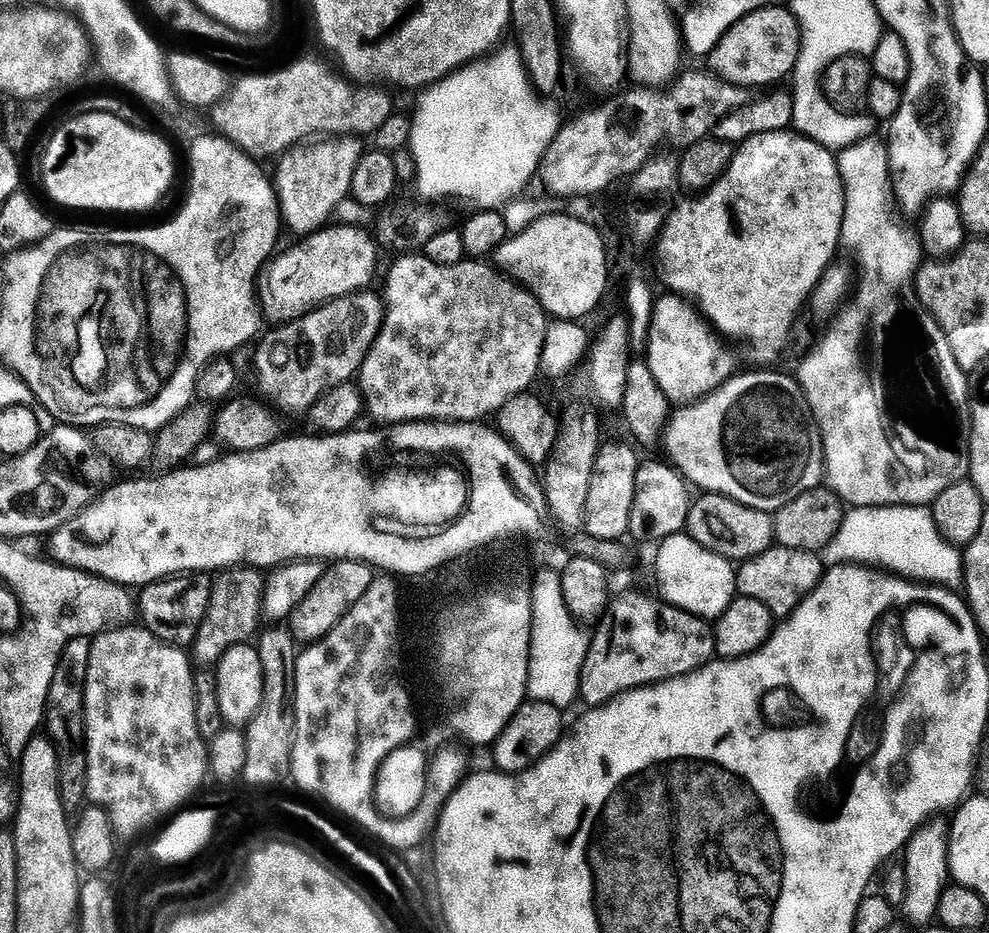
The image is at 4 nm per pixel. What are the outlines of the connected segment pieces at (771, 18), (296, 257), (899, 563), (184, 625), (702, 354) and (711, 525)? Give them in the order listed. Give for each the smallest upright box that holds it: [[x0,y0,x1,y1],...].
[[706,6,800,90],[258,226,377,326],[822,506,964,590],[138,574,213,649],[646,295,737,406],[687,492,775,562]]

